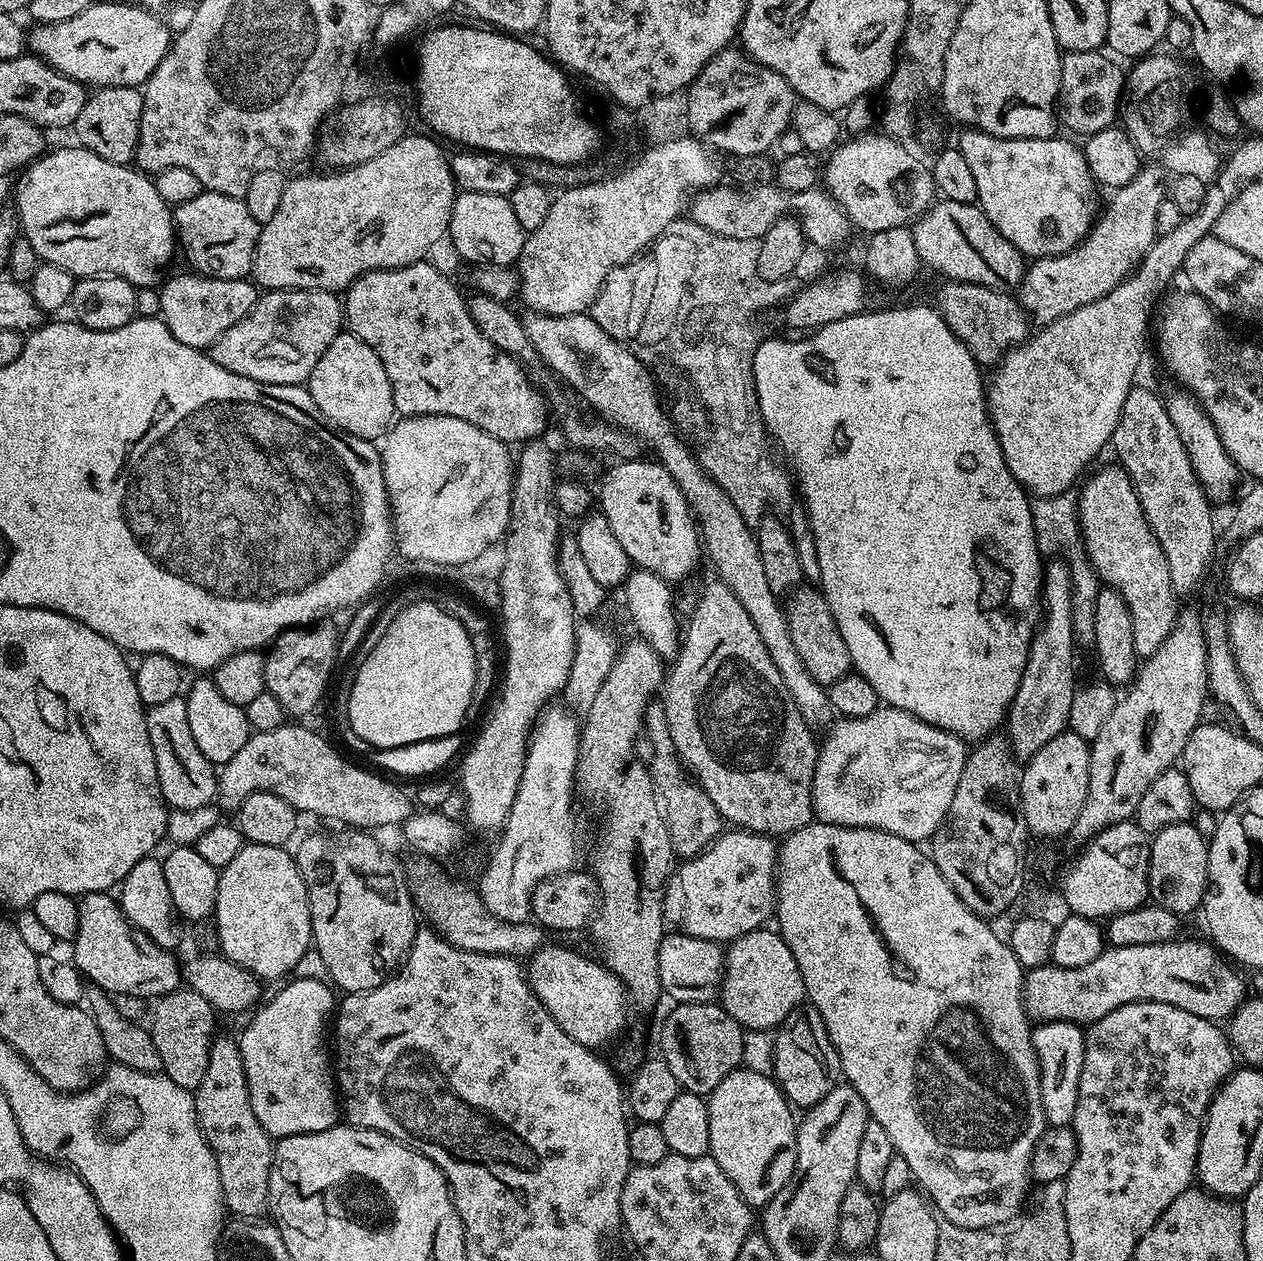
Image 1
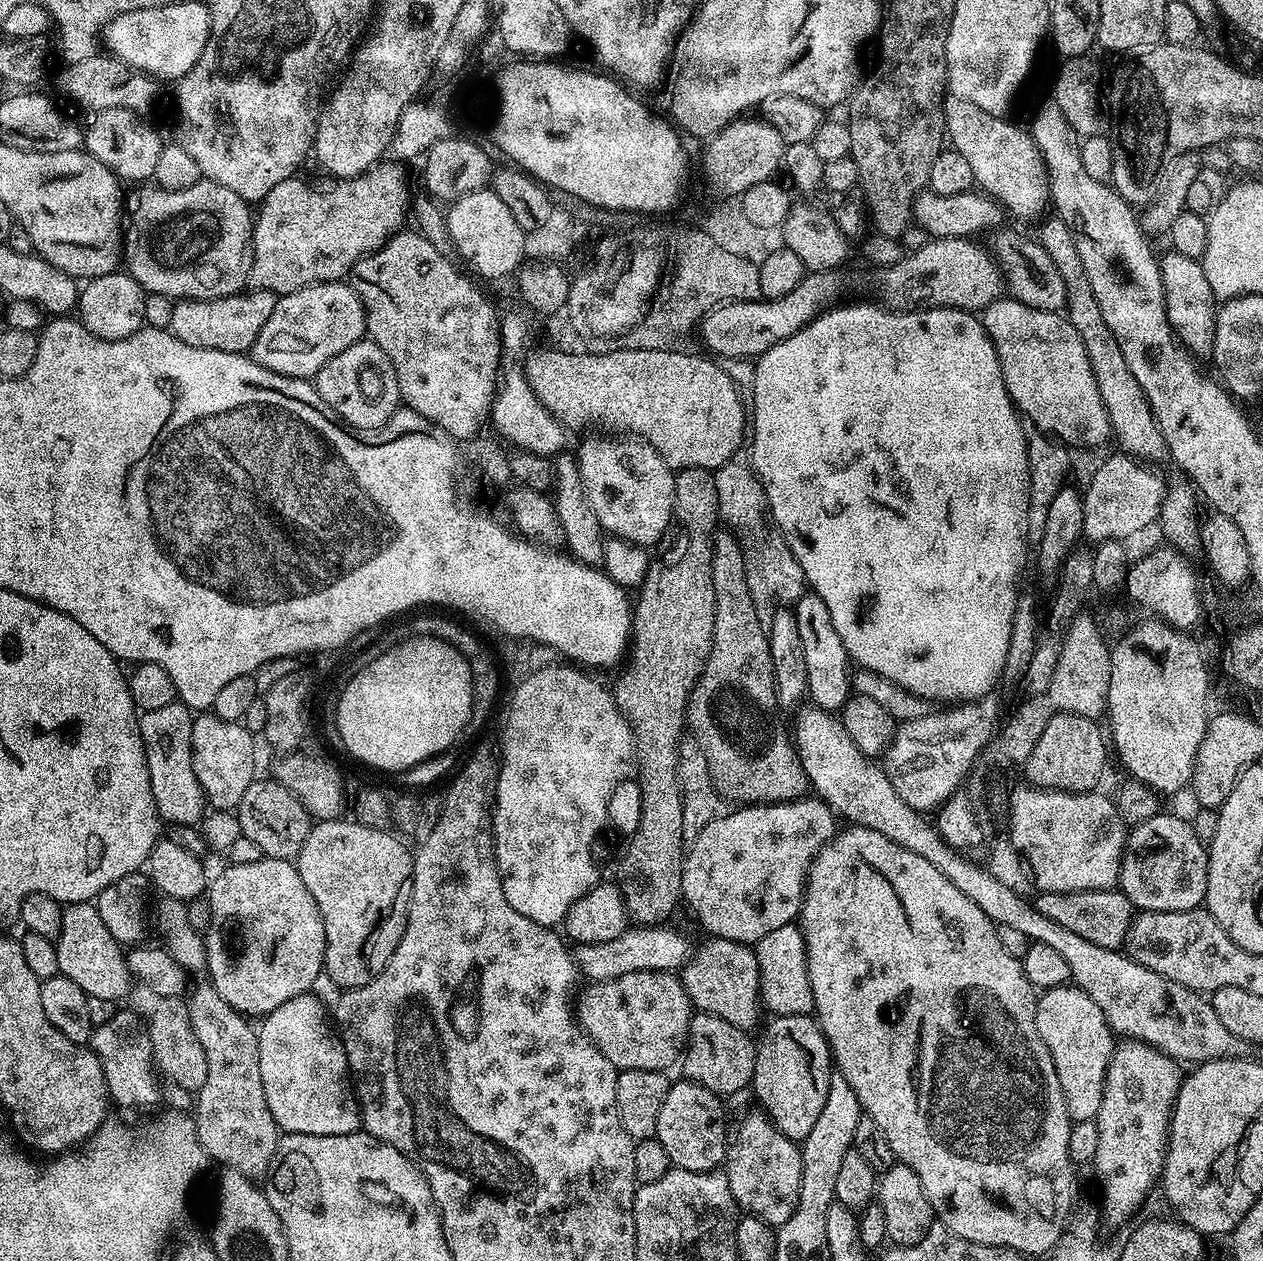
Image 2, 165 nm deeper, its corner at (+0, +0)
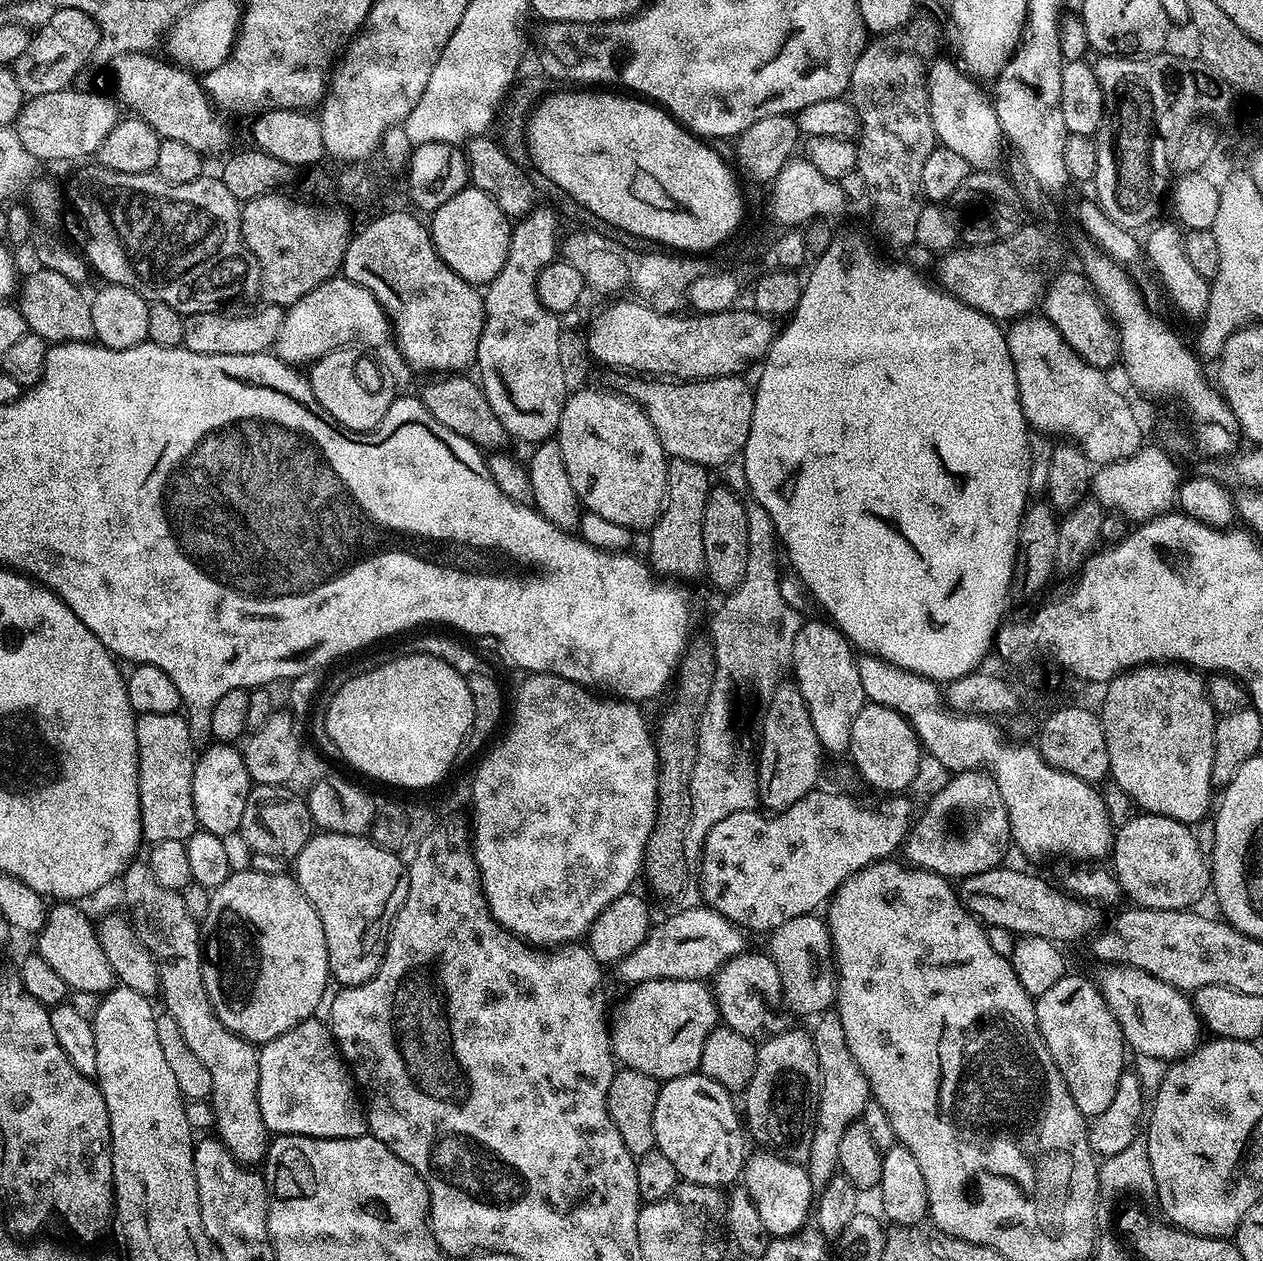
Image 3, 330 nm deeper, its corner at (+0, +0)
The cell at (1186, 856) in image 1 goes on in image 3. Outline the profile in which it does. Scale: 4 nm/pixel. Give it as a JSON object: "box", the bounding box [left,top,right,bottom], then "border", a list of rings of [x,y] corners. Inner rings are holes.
{"box":[1110,814,1210,910],"border":[[[1136,814],[1125,824],[1115,829],[1110,853],[1111,867],[1120,883],[1120,891],[1125,897],[1129,896],[1133,905],[1154,910],[1191,909],[1207,893],[1210,888],[1210,864],[1206,852],[1200,849],[1196,836],[1191,827],[1174,818],[1153,816],[1151,814]]]}

